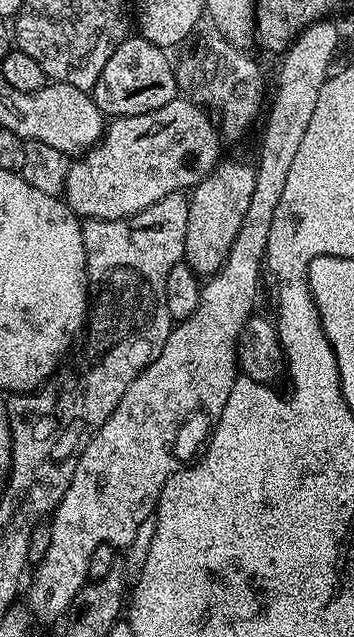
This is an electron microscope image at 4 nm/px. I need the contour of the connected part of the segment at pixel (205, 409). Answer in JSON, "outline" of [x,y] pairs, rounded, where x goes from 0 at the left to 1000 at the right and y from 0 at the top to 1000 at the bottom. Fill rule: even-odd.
{"outline":[[[912,28],[890,38],[867,39],[831,58],[819,74],[794,89],[799,94],[785,107],[785,140],[774,144],[774,159],[766,163],[760,159],[757,174],[746,182],[751,203],[740,207],[740,228],[729,232],[729,251],[723,250],[723,292],[712,298],[701,330],[678,349],[667,380],[655,380],[655,392],[644,392],[624,424],[571,446],[565,474],[554,487],[531,499],[500,504],[483,513],[480,527],[463,537],[463,549],[452,549],[446,560],[387,590],[373,606],[362,606],[328,644],[316,644],[294,669],[277,672],[240,703],[220,711],[203,757],[138,818],[147,851],[136,851],[136,865],[93,893],[85,954],[107,973],[153,973],[161,967],[189,965],[198,950],[220,937],[220,928],[249,915],[249,882],[260,876],[260,863],[271,863],[271,857],[285,854],[314,854],[325,863],[364,857],[373,845],[384,845],[390,827],[438,808],[446,783],[475,750],[486,750],[486,744],[506,735],[534,730],[573,708],[576,699],[593,689],[627,641],[644,631],[644,619],[655,619],[661,598],[678,589],[672,526],[720,488],[729,432],[737,435],[746,427],[768,336],[780,333],[791,305],[802,301],[802,286],[814,286],[814,265],[836,248],[836,235],[847,235],[847,221],[870,204],[870,192],[881,192],[893,154],[904,154],[904,141],[935,118],[932,99],[955,82],[955,44],[938,33],[941,30]]]}

